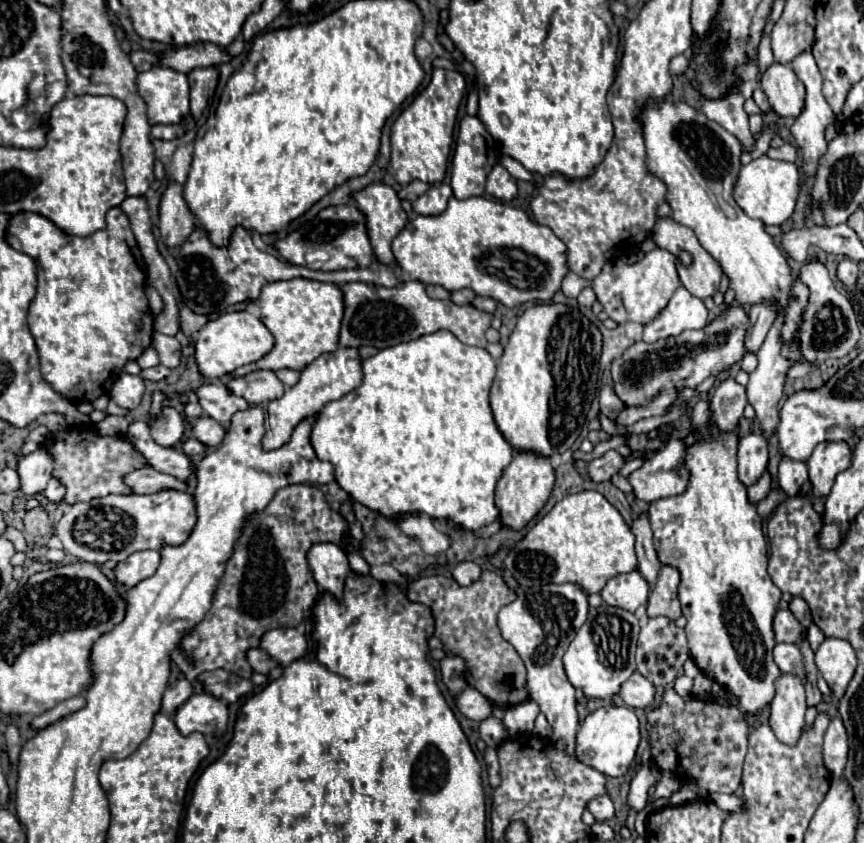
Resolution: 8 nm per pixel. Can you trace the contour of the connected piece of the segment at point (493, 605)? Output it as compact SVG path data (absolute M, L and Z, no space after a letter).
M486 570L482 572L480 580L476 580L472 586L460 586L454 578L446 576L420 576L412 580L406 588L406 594L414 602L422 602L430 606L434 620L436 620L436 632L444 642L444 650L452 656L462 656L466 660L466 682L474 688L478 688L488 700L494 704L514 706L528 698L526 692L526 668L516 654L514 646L508 644L498 628L496 616L502 606L516 600L516 594L504 584L500 576Z

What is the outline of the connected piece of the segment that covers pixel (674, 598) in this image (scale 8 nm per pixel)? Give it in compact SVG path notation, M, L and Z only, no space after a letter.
M662 566L660 574L656 578L656 586L650 592L646 614L648 618L656 616L666 616L670 620L680 618L680 602L678 602L678 584L680 584L680 574L678 570L670 566Z

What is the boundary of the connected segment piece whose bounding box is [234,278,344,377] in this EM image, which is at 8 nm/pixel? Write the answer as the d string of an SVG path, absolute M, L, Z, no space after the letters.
M294 278L286 282L272 282L262 288L260 294L260 320L274 336L274 348L260 358L258 362L246 364L234 371L234 376L240 377L254 370L304 370L310 362L314 362L324 352L334 352L338 348L338 332L344 314L342 292L334 284L314 282L306 278Z

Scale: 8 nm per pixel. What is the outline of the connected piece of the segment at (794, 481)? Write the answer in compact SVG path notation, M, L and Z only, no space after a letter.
M782 456L780 468L778 468L778 486L788 494L796 496L800 492L800 486L808 480L808 466L806 462L796 462L788 456Z

